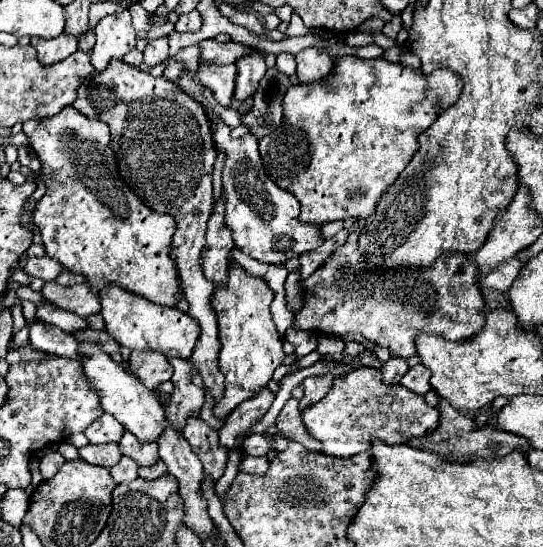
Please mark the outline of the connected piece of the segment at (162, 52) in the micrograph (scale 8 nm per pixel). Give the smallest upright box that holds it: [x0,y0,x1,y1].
[144,37,168,67]

